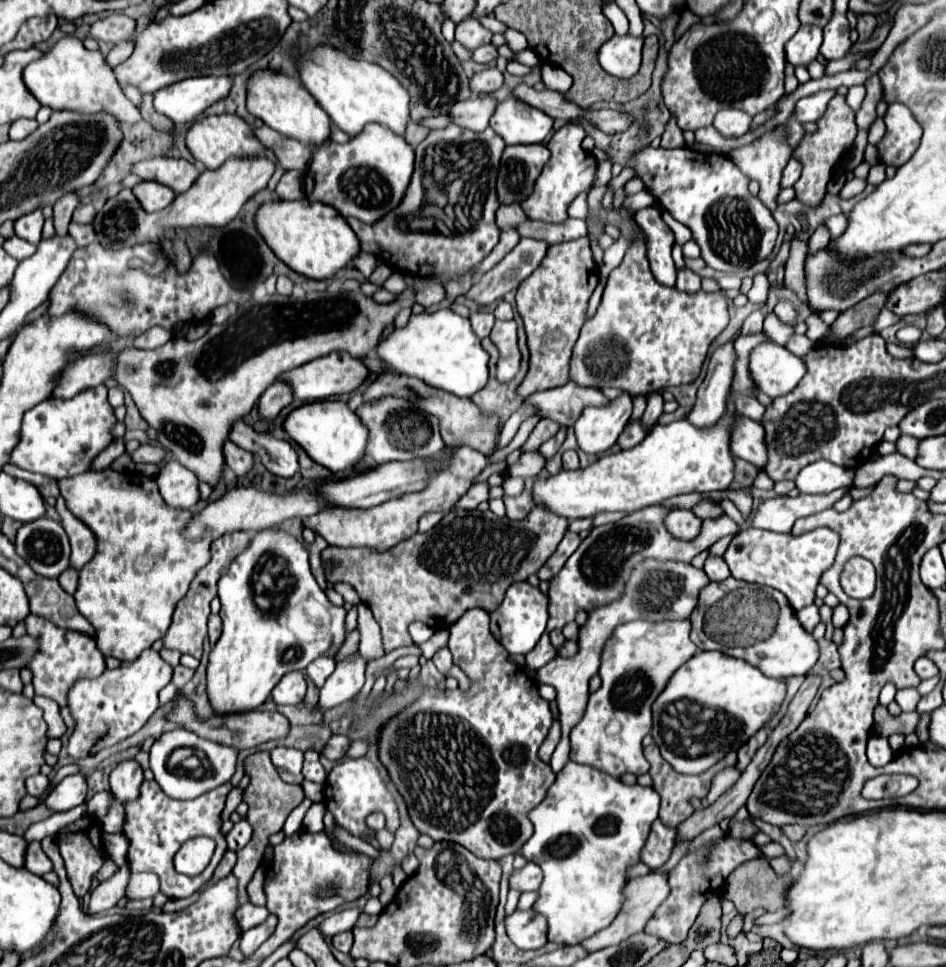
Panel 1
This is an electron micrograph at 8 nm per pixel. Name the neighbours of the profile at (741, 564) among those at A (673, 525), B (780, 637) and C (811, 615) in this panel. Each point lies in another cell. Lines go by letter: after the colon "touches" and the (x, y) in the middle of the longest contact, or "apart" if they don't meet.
A: apart
B: touches (767, 586)
C: touches (804, 606)

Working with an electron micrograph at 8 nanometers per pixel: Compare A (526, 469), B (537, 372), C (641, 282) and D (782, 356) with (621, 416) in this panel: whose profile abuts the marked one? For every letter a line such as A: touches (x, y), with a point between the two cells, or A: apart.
A: apart
B: apart
C: touches (627, 391)
D: apart

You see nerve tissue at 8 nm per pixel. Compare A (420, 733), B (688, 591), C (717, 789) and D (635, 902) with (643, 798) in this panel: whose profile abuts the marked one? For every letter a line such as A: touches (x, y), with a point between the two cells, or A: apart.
A: touches (532, 810)
B: touches (562, 766)
C: apart
D: touches (615, 917)

